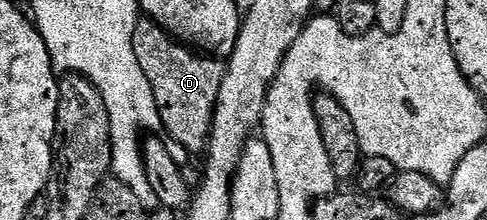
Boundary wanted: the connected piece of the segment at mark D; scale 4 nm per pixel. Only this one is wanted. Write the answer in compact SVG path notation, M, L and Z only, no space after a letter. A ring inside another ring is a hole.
M139 22L134 33L132 49L136 49L136 61L140 61L140 69L144 69L144 77L148 77L148 85L152 85L152 93L156 97L156 109L160 113L161 130L167 131L186 151L205 152L206 141L210 138L210 126L214 120L214 106L220 97L220 85L224 81L226 68L223 60L203 57L195 53L189 46L169 36L157 23Z

